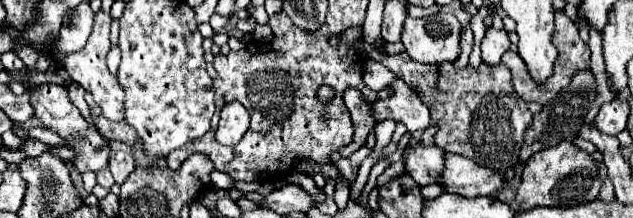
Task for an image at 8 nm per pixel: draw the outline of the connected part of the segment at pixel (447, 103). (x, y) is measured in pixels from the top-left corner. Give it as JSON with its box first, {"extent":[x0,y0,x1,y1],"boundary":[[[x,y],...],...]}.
{"extent":[361,41,533,173],"boundary":[[[361,41],[361,53],[365,61],[379,61],[393,73],[397,73],[405,83],[419,89],[421,101],[431,111],[431,123],[439,125],[435,143],[449,151],[459,153],[485,165],[497,173],[513,169],[519,161],[519,151],[523,147],[525,129],[531,125],[533,115],[527,103],[523,103],[511,85],[511,73],[505,65],[487,67],[485,63],[477,69],[456,68],[452,62],[441,65],[421,65],[413,61],[407,53],[401,55],[381,55],[377,49]]]}

